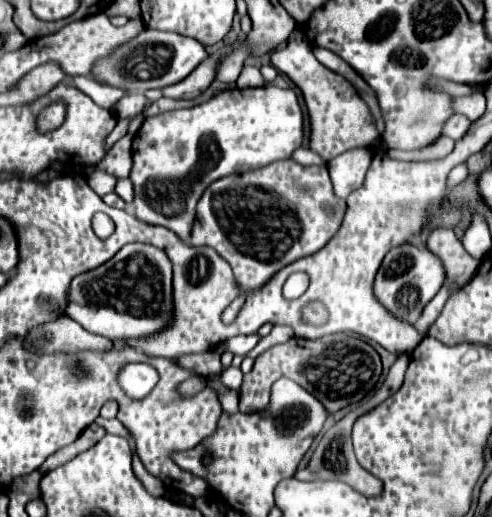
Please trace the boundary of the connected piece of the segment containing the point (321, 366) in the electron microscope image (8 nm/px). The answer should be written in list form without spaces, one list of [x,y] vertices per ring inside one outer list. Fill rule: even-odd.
[[[332,334],[322,336],[318,340],[292,338],[286,344],[272,346],[262,352],[254,368],[244,374],[244,382],[240,386],[240,412],[260,412],[268,408],[270,402],[270,386],[278,378],[290,378],[312,392],[328,412],[336,412],[350,404],[360,402],[378,382],[382,374],[382,364],[378,352],[364,340],[348,334]]]

